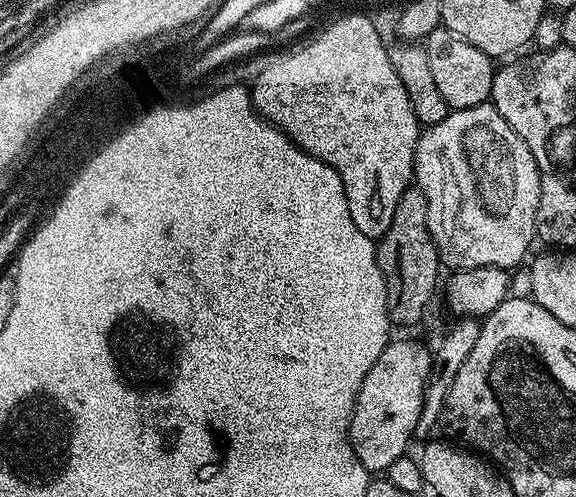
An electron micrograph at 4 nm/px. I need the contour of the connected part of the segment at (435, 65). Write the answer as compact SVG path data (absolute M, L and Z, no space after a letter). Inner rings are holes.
M443 28L429 32L422 45L438 92L442 92L442 100L446 100L448 107L465 110L485 105L491 99L494 62L486 52L474 48L474 44L466 44L462 36L454 36L454 32Z

